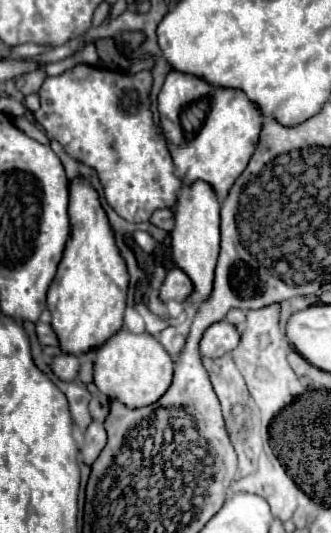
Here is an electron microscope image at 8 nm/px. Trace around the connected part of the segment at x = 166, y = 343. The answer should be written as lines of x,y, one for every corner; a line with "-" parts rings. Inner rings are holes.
168,326
166,330
158,332
156,338
162,342
162,346
164,346
164,348
168,350
168,354
174,356
174,358
180,354
180,350
182,350
182,346
184,346
184,336
178,334
174,326

